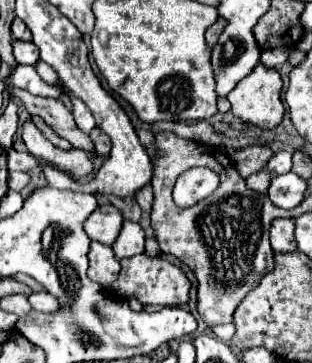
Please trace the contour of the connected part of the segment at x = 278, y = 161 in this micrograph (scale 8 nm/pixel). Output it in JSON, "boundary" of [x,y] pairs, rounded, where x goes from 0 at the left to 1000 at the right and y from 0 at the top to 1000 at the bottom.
{"boundary":[[[904,413],[891,424],[878,424],[853,457],[853,468],[872,479],[872,485],[891,485],[891,479],[917,479],[923,468],[936,463],[936,424],[923,413]]]}

